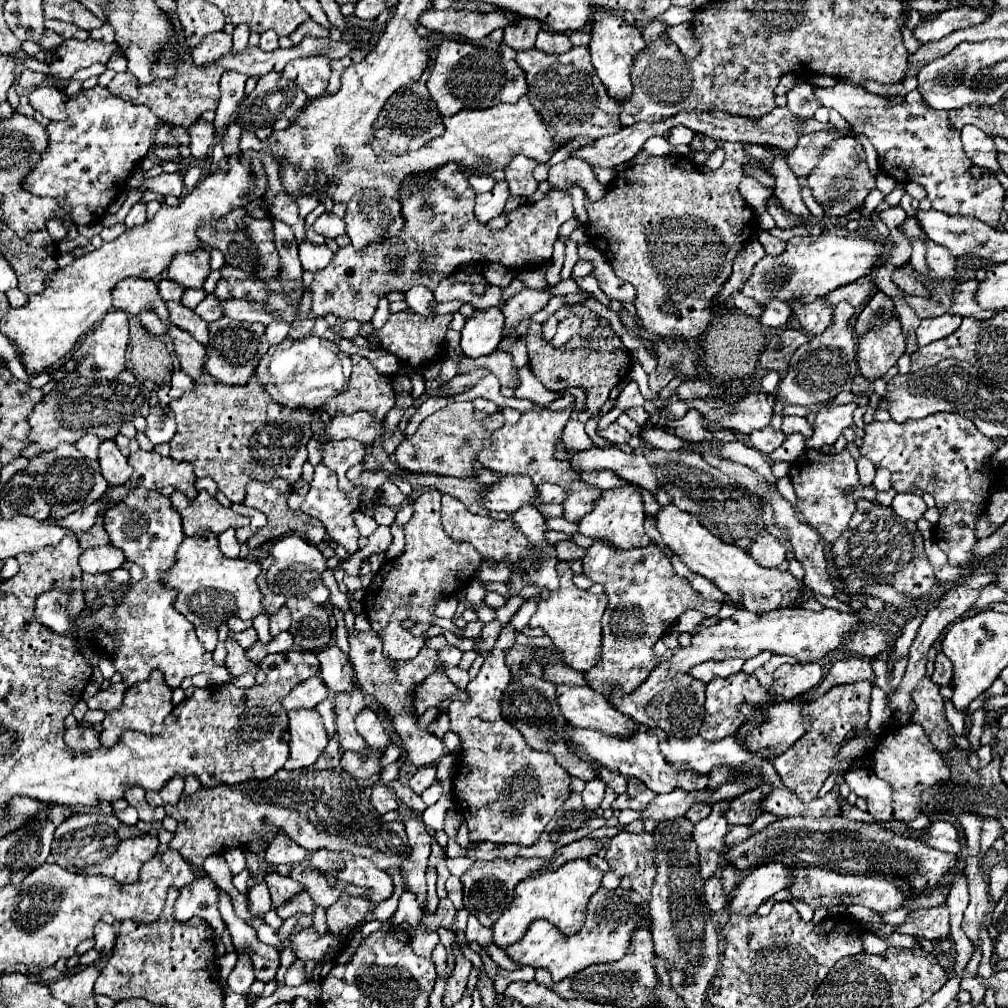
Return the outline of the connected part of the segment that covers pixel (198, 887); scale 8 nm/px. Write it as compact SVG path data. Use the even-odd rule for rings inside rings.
M209 877L199 879L179 889L179 897L173 907L173 919L177 923L185 923L191 917L205 919L217 933L217 939L221 937L225 925L217 909L217 889Z

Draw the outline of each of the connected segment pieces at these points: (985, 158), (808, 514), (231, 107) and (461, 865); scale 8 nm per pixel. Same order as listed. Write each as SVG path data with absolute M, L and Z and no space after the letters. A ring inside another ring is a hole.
M973 125L963 127L961 141L967 157L981 169L989 169L991 173L999 173L1001 167L997 163L997 149L993 145L993 139L989 139L983 131L979 131Z
M843 449L837 455L825 455L821 451L805 451L803 459L797 459L791 465L789 479L795 487L795 495L799 501L799 511L803 521L809 523L819 531L825 543L833 543L849 525L849 519L855 511L857 499L871 499L875 501L873 485L863 487L857 477L857 461ZM843 489L855 489L851 493L843 493Z
M237 71L223 73L221 83L219 83L221 85L221 101L217 107L215 121L213 121L217 133L227 127L239 101L245 97L245 81L247 81L247 75L243 75L243 73L237 73Z
M457 857L457 859L447 859L447 869L451 875L455 877L461 877L469 867L471 867L471 861L473 859L467 859L467 857Z

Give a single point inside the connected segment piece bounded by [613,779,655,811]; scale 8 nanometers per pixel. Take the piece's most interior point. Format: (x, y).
(637, 797)

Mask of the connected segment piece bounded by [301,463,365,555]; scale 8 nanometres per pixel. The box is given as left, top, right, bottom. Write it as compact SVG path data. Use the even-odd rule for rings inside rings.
M319 463L319 465L315 465L315 477L311 481L309 493L305 495L305 499L301 503L301 511L307 515L313 515L315 519L321 519L327 529L327 535L333 541L337 541L339 545L343 545L349 555L353 555L359 551L359 535L355 535L353 513L359 509L359 501L361 501L363 493L365 493L365 485L355 485L349 493L343 493L337 487L337 475L331 469L327 469L323 463Z

